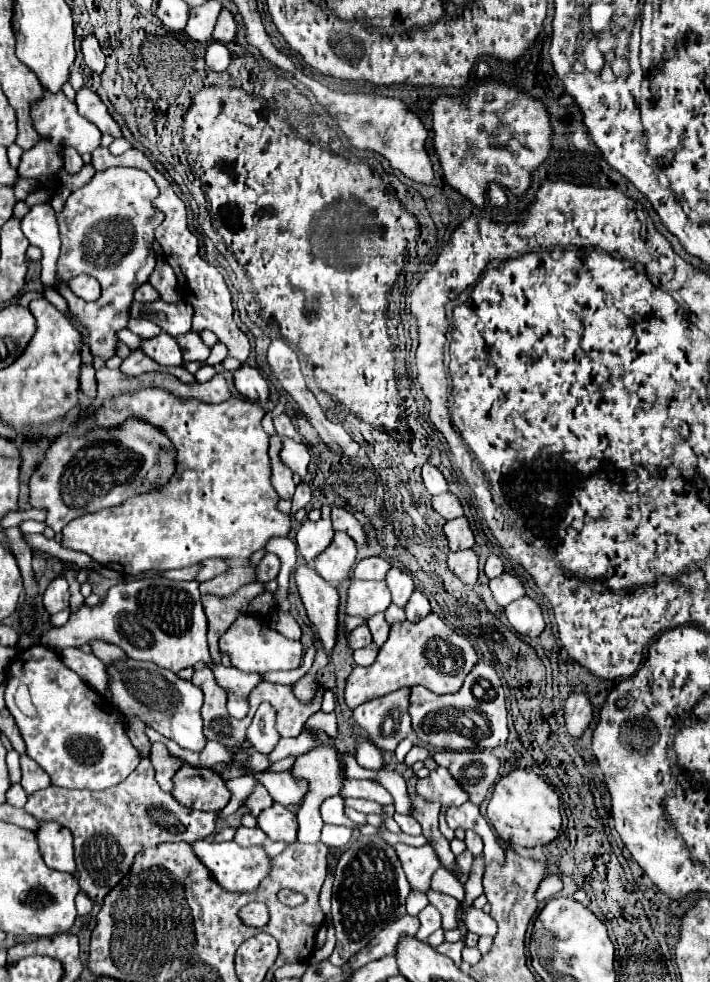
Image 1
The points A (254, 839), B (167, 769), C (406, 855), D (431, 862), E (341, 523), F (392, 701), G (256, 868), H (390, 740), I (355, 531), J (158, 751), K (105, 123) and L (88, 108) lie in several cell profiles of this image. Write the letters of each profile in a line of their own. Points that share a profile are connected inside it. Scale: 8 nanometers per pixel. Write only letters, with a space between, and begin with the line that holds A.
A
B J
C D
E I
F H
G
K L

